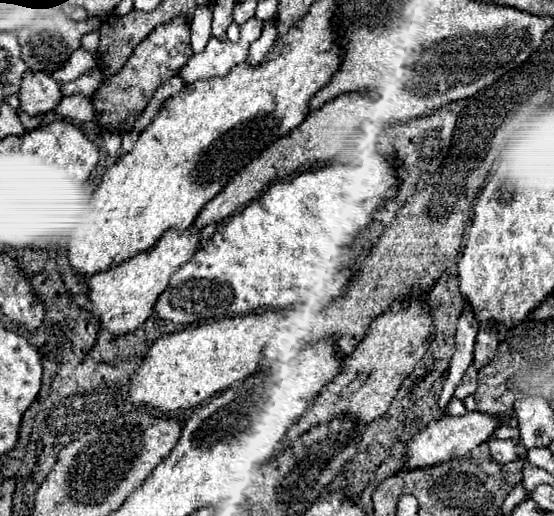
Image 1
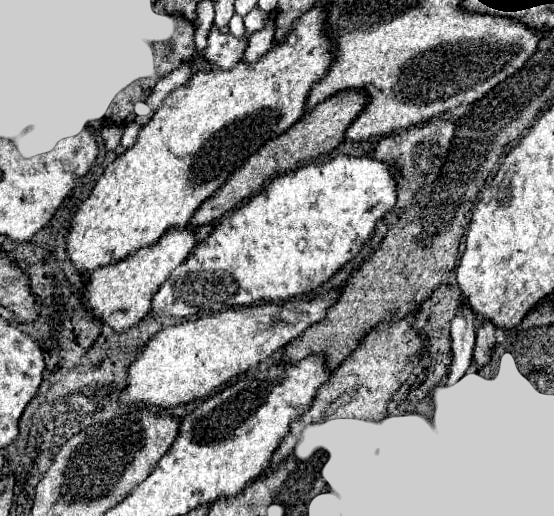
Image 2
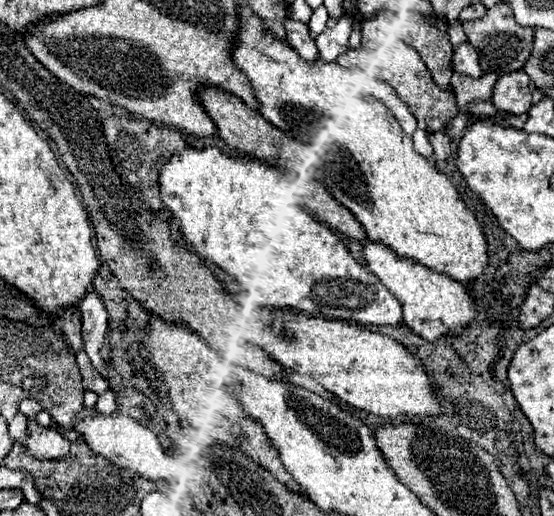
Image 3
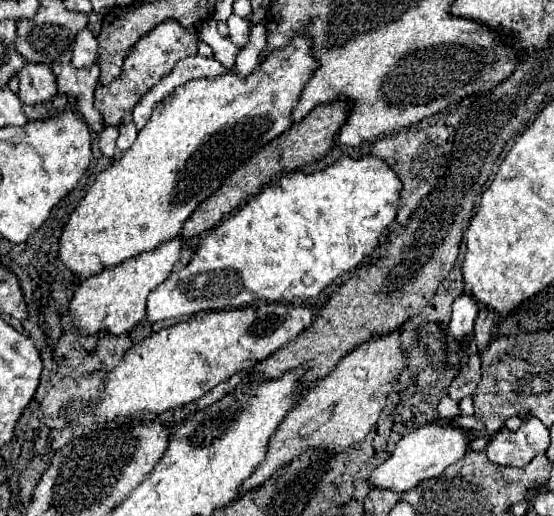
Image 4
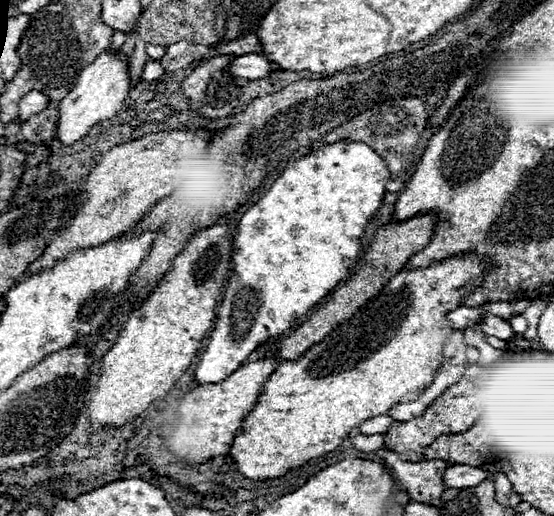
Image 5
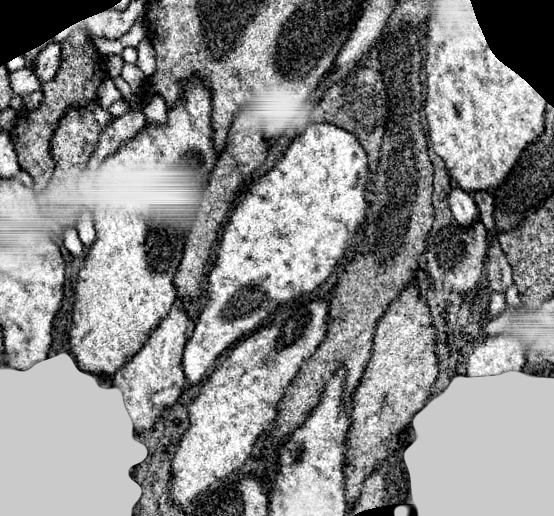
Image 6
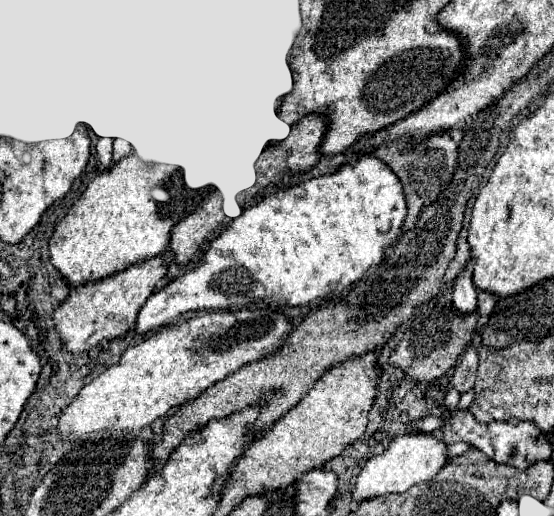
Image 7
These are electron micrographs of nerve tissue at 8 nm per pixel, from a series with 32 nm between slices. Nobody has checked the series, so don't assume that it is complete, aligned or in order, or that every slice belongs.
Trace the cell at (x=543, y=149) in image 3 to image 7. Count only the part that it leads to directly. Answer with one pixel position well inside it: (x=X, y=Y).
(x=37, y=161)

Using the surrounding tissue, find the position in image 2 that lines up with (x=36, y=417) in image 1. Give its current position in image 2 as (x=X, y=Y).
(x=39, y=410)

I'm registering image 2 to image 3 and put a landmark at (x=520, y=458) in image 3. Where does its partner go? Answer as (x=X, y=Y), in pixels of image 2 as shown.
(x=30, y=450)

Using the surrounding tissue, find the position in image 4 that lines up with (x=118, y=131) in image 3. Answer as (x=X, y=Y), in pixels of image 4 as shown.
(x=438, y=139)

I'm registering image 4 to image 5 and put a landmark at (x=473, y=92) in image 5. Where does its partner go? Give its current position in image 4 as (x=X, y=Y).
(x=467, y=84)

